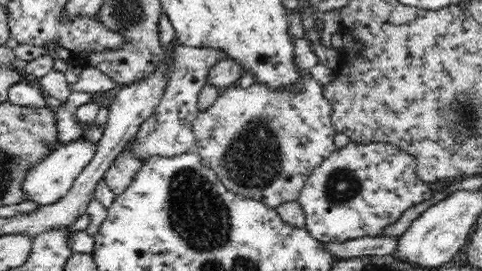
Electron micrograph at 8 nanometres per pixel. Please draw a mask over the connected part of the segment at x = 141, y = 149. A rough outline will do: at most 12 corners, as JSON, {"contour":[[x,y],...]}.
{"contour":[[180,45],[155,112],[134,134],[143,160],[195,151],[200,92],[225,58]]}

